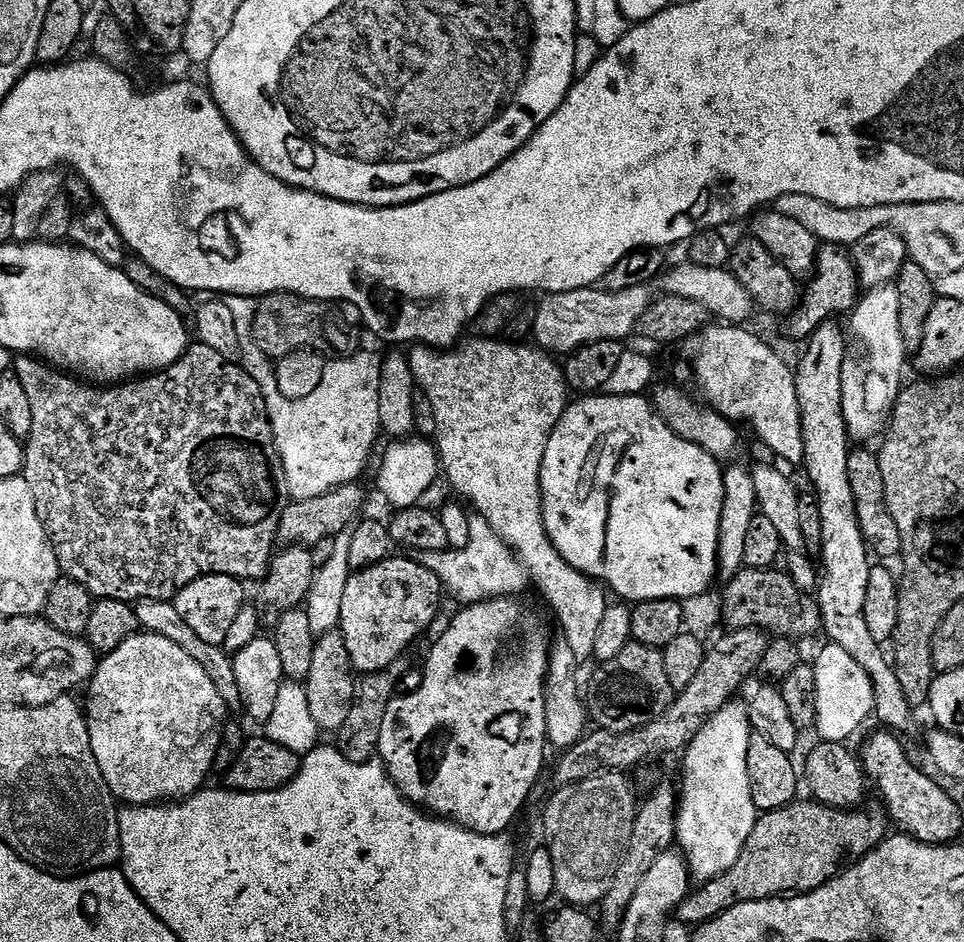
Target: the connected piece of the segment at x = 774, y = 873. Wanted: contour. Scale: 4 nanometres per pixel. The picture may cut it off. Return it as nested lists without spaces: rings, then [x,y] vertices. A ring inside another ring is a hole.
[[[811,799],[802,800],[776,812],[763,813],[750,838],[746,838],[746,846],[742,854],[738,854],[736,865],[718,878],[703,881],[697,892],[696,889],[689,891],[676,908],[675,919],[699,926],[742,902],[813,892],[841,871],[844,856],[863,858],[890,835],[890,820],[883,807],[845,810],[829,808]]]

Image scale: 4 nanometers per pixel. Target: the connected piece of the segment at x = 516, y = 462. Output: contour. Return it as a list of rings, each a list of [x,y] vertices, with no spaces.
[[[484,338],[479,341],[481,344],[461,343],[444,351],[416,346],[407,353],[407,359],[419,391],[434,410],[434,443],[440,454],[440,467],[446,480],[448,476],[453,490],[461,492],[465,496],[463,499],[489,522],[502,542],[511,548],[520,565],[528,571],[534,584],[540,587],[545,602],[560,619],[560,628],[564,631],[561,632],[562,639],[568,643],[570,650],[574,650],[577,661],[591,661],[598,626],[610,600],[604,597],[605,589],[597,581],[570,566],[570,562],[566,562],[566,558],[562,558],[562,554],[550,542],[544,525],[540,489],[546,442],[550,442],[554,426],[558,426],[570,403],[570,389],[564,381],[563,367],[559,363],[555,364],[552,361],[555,359],[549,353],[536,346],[527,348],[524,342],[503,344],[502,341],[500,338]]]

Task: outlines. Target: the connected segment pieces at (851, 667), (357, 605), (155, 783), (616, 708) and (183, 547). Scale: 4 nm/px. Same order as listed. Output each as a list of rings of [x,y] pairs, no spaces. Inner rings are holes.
[[[831,642],[814,659],[818,678],[818,718],[814,729],[821,741],[829,744],[842,744],[851,741],[851,736],[867,722],[874,712],[874,686],[854,658],[842,650],[842,646]]]
[[[393,554],[374,566],[353,571],[350,582],[346,582],[338,631],[344,636],[346,650],[350,650],[350,662],[357,673],[385,672],[394,661],[405,655],[403,652],[435,622],[440,612],[441,573],[426,570],[419,559],[410,559]]]
[[[141,631],[137,635],[126,638],[126,642],[122,642],[122,646],[118,646],[118,650],[107,653],[97,663],[96,673],[92,675],[86,691],[88,691],[86,719],[90,746],[94,750],[94,758],[98,758],[98,770],[102,770],[102,778],[106,778],[106,786],[110,786],[117,801],[128,806],[175,802],[192,796],[205,787],[204,779],[210,774],[213,775],[214,772],[212,763],[220,749],[220,739],[224,733],[225,723],[229,719],[230,709],[225,704],[222,694],[218,694],[218,686],[214,686],[214,682],[210,682],[210,674],[206,674],[206,670],[202,670],[202,666],[198,666],[198,662],[194,662],[194,658],[190,658],[190,654],[186,654],[186,650],[182,650],[182,646],[170,642],[170,638],[162,638],[153,632]]]
[[[630,643],[622,654],[600,664],[586,692],[586,707],[597,729],[605,732],[634,732],[654,722],[672,705],[674,693],[666,678],[664,654],[659,648]]]
[[[196,342],[169,368],[115,386],[93,386],[31,354],[15,357],[14,374],[18,382],[22,382],[22,390],[26,390],[30,411],[34,414],[32,432],[26,437],[22,475],[34,494],[38,518],[52,543],[61,573],[67,579],[86,586],[93,598],[129,602],[171,601],[183,588],[190,586],[190,582],[203,576],[232,576],[241,582],[260,582],[267,575],[274,555],[272,547],[278,544],[280,519],[290,503],[288,479],[276,449],[274,430],[264,401],[264,388],[246,369],[236,364],[210,346]]]

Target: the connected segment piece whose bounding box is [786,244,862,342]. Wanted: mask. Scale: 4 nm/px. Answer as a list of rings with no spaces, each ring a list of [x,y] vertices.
[[[842,244],[820,245],[816,255],[816,270],[807,284],[803,289],[800,303],[796,305],[796,309],[786,320],[789,334],[801,342],[807,341],[823,324],[836,318],[839,312],[851,313],[862,295],[860,275],[856,264],[852,261],[852,253]]]

